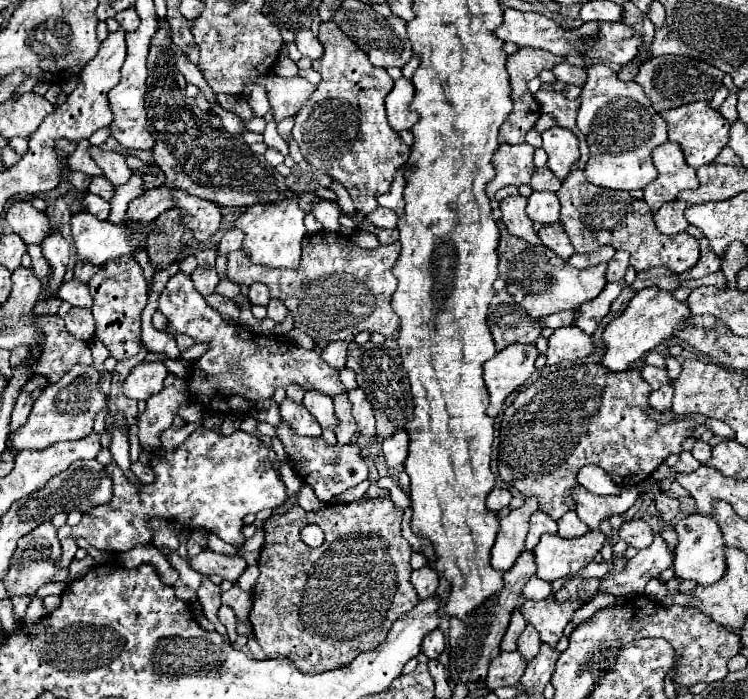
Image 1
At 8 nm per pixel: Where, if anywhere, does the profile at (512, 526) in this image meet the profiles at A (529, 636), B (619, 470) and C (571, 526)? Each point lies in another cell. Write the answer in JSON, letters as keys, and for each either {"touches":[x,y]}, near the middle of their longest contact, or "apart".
{"A":"apart","B":{"touches":[536,498]},"C":"apart"}

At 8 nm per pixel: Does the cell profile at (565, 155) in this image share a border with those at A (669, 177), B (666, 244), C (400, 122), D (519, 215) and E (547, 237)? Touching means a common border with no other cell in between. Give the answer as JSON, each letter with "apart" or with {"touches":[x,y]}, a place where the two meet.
{"A":"apart","B":{"touches":[573,166]},"C":"apart","D":"apart","E":"apart"}

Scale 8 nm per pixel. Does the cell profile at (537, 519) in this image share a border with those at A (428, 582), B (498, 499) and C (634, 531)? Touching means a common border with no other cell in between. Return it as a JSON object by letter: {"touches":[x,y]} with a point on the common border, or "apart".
{"A":"apart","B":"apart","C":"apart"}

